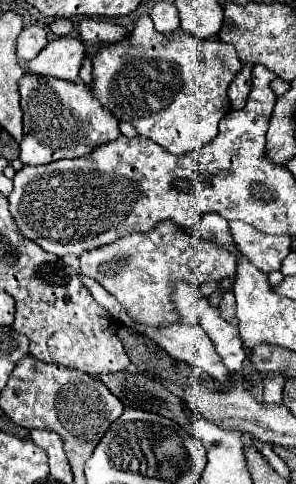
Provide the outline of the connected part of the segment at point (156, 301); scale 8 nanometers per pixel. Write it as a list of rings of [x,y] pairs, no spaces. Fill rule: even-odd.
[[[162,220],[150,232],[130,234],[80,256],[80,272],[94,278],[116,296],[136,322],[150,326],[170,326],[178,322],[178,312],[172,302],[172,288],[176,282],[190,282],[194,286],[210,280],[220,282],[228,276],[236,276],[236,264],[238,256],[234,252],[210,240],[202,240],[202,236],[188,234],[170,220]]]

